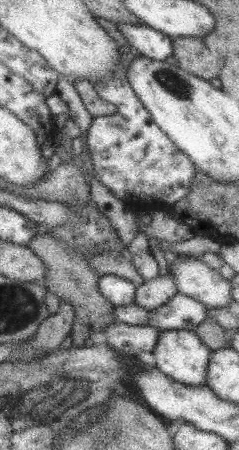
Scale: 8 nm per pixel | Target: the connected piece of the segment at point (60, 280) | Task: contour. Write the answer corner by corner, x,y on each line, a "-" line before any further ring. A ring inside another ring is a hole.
37,233
25,245
36,254
45,266
43,284
47,291
54,294
60,302
68,302
72,310
72,345
82,347
89,343
88,337
91,331
100,332
108,324
118,322
113,319
112,309
114,305
102,298
98,292
96,272
91,270
87,257
62,249
56,245
53,237
48,233

